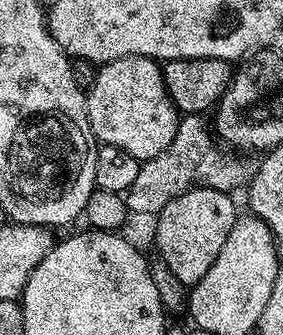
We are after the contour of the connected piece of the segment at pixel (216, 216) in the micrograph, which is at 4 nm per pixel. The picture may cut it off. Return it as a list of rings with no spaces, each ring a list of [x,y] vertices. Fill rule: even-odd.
[[[195,187],[170,201],[155,216],[156,247],[160,250],[159,258],[170,265],[170,273],[178,277],[186,285],[202,281],[214,265],[226,236],[235,225],[238,218],[236,207],[232,204],[233,196],[226,191],[210,189],[209,187]]]

